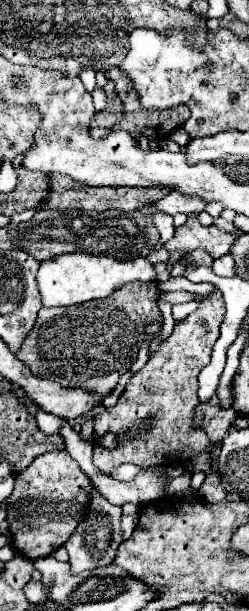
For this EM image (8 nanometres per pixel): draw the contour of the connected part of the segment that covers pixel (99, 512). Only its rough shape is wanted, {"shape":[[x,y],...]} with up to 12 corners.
{"shape":[[93,491],[89,515],[63,545],[71,573],[111,565],[121,507]]}

